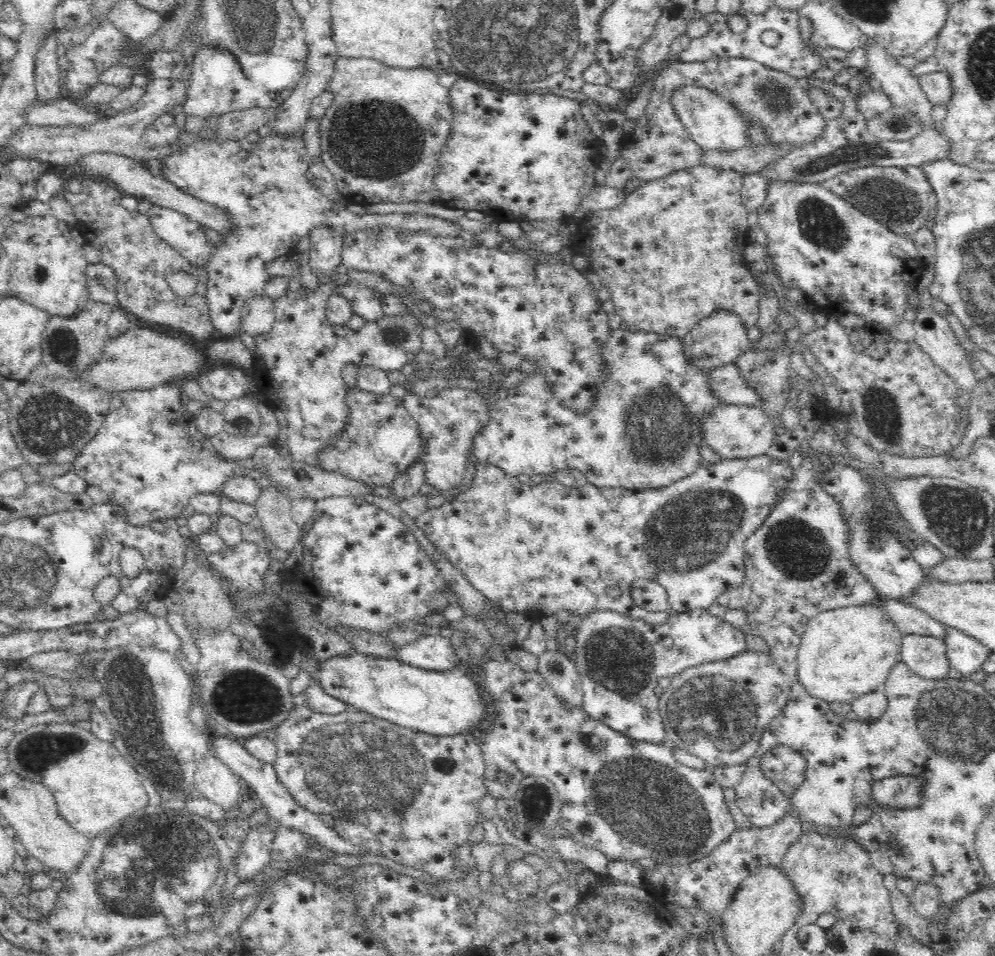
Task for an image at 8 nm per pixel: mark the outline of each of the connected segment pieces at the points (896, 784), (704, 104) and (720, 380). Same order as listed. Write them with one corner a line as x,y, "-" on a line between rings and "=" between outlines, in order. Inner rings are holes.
890,777
874,784
872,798
893,813
921,812
924,798
920,798
920,777
=
696,85
683,86
675,90
672,105
681,123
689,131
691,141
705,152
722,150
725,153
735,153
736,150
752,146
749,123
720,95
=
734,363
710,370
708,381
712,395
722,403
757,406
760,402

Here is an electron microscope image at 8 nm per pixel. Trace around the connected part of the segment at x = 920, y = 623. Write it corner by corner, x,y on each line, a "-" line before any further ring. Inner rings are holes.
882,599
880,606
886,608
892,623
898,626
898,631
903,635
912,633
944,638
948,632
948,626
929,618
922,610
896,599

